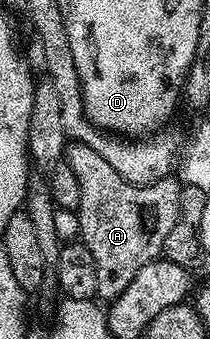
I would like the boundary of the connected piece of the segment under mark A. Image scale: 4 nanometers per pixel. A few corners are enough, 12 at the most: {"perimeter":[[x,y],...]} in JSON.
{"perimeter":[[70,141],[80,241],[97,298],[119,297],[162,257],[182,183],[134,185]]}

